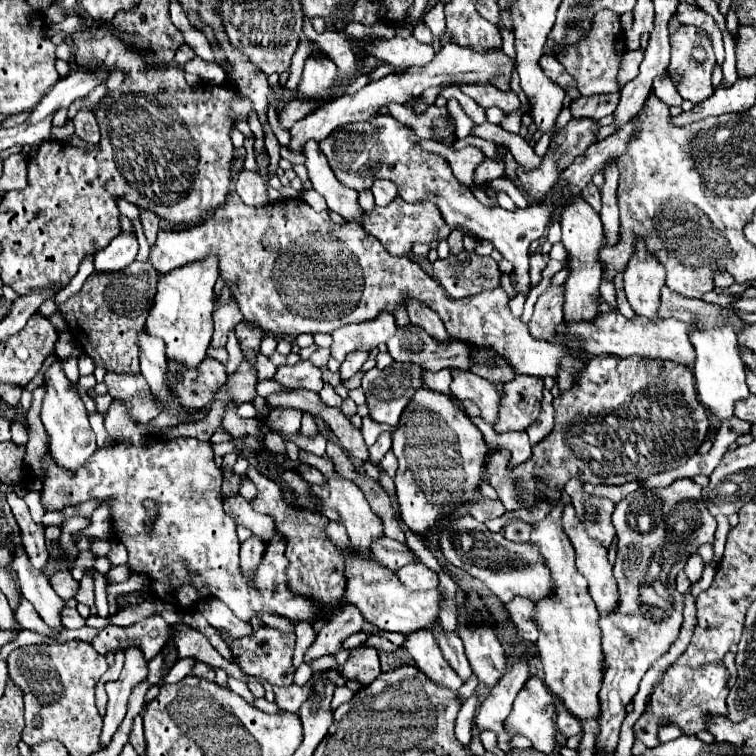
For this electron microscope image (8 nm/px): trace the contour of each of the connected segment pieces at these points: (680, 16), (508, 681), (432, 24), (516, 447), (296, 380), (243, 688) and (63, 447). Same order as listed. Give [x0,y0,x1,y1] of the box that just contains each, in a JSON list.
[[676,3,725,65],[474,659,530,751],[424,1,446,51],[470,417,530,465],[274,361,324,393],[228,679,256,705],[42,359,96,473]]

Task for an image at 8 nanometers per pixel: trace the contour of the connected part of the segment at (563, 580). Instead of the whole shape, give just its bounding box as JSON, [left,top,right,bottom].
[532,507,604,721]

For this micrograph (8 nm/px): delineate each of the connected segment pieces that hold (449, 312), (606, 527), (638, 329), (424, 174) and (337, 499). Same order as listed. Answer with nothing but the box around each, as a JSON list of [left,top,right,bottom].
[[150,193,562,377],[564,481,616,549],[570,311,696,367],[320,115,558,293],[312,477,384,549]]

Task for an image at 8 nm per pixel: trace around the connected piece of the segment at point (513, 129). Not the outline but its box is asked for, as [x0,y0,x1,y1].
[500,107,524,133]

